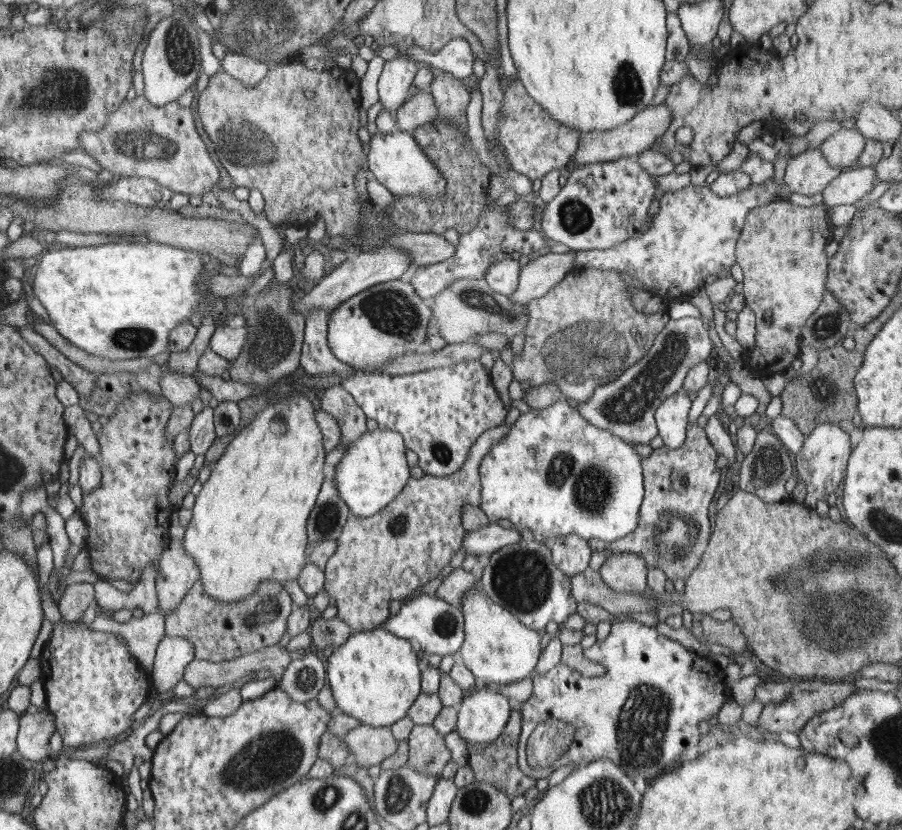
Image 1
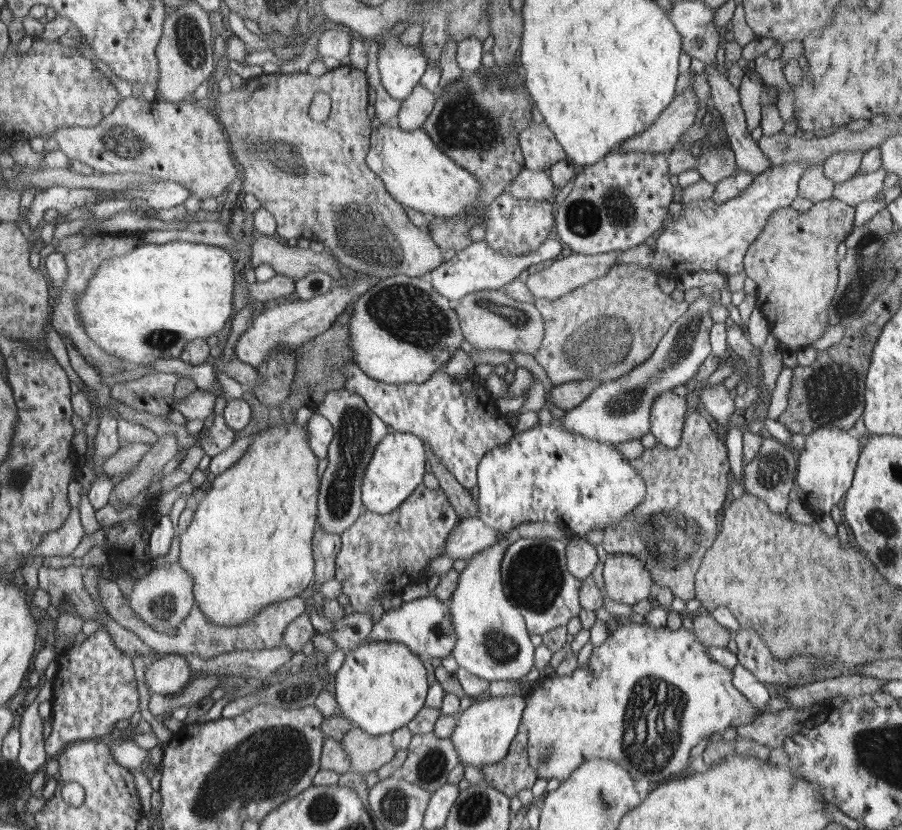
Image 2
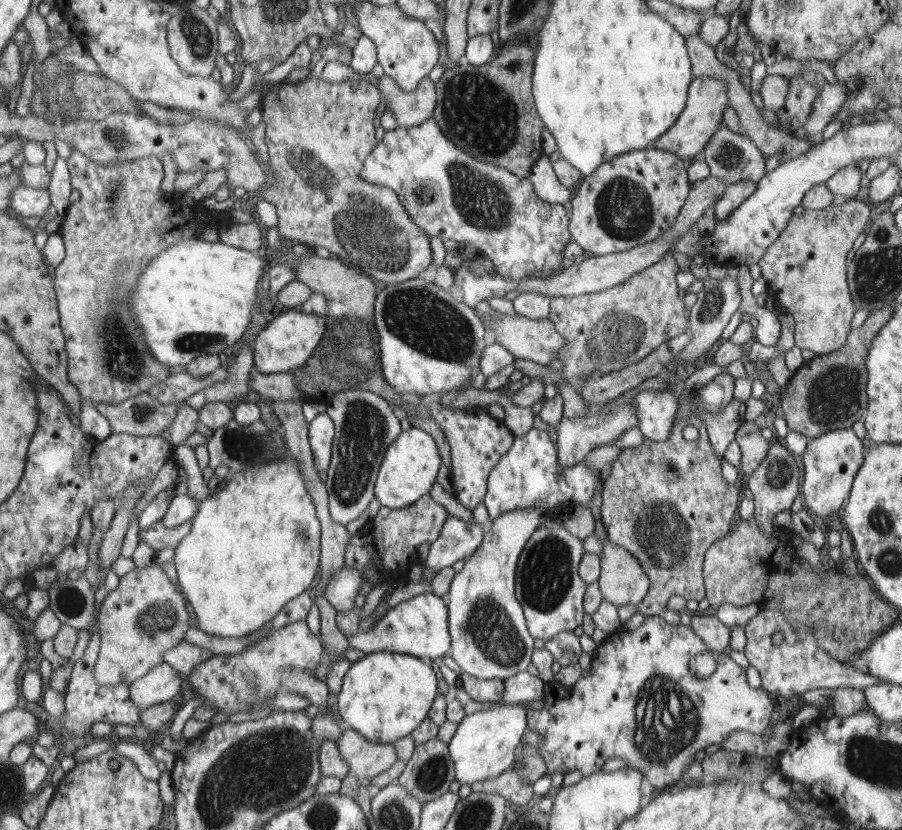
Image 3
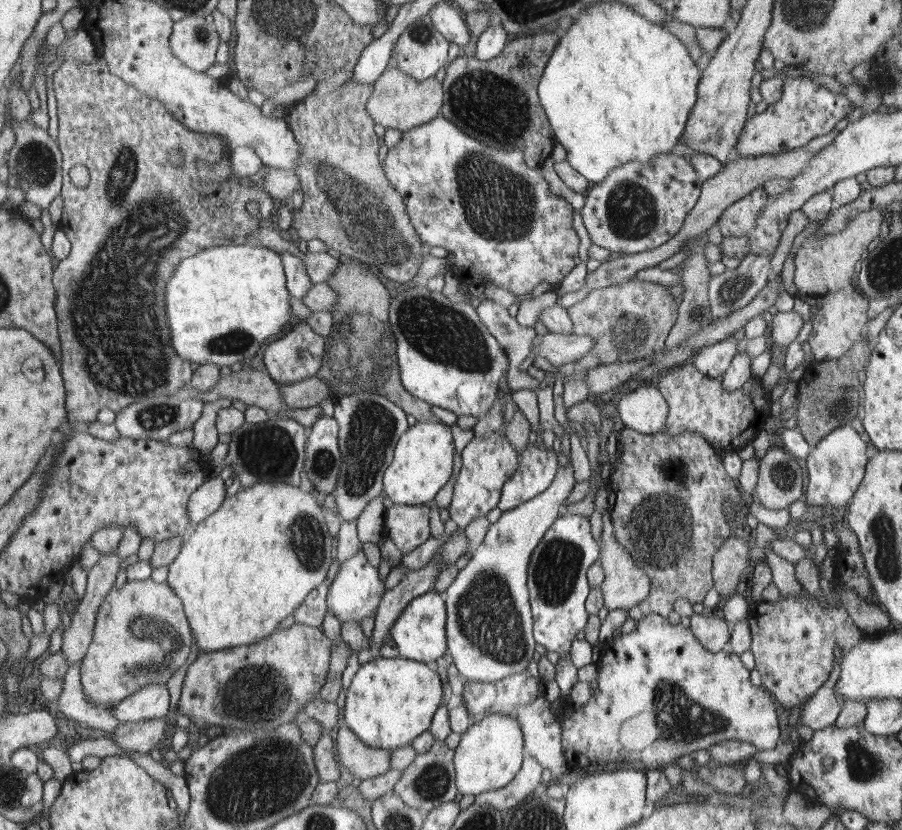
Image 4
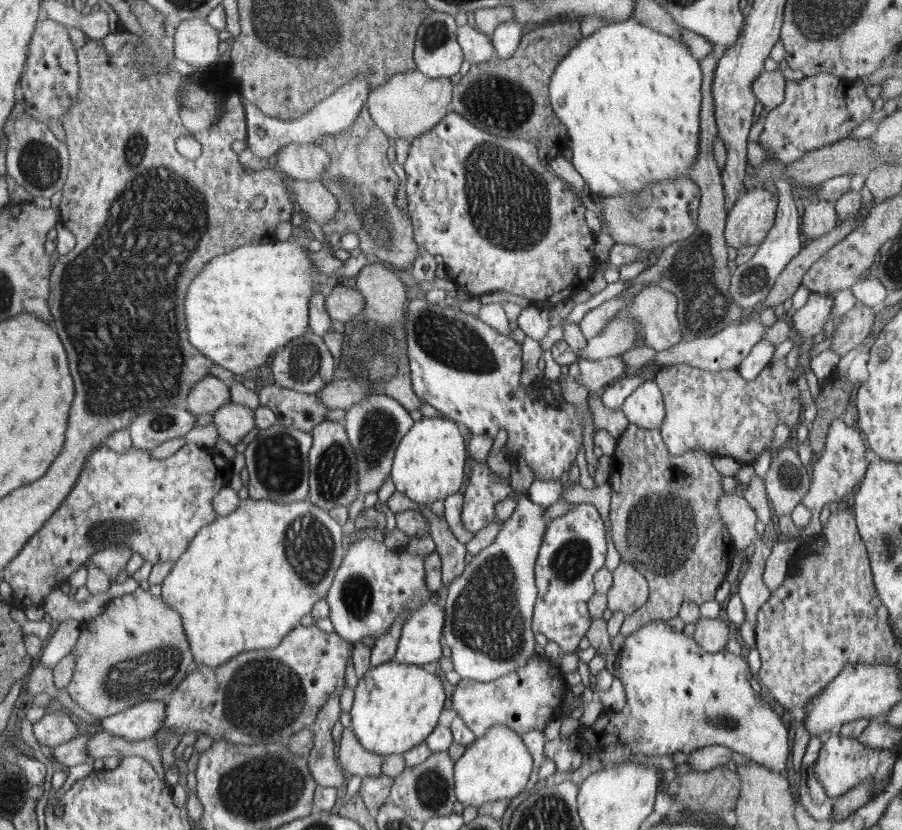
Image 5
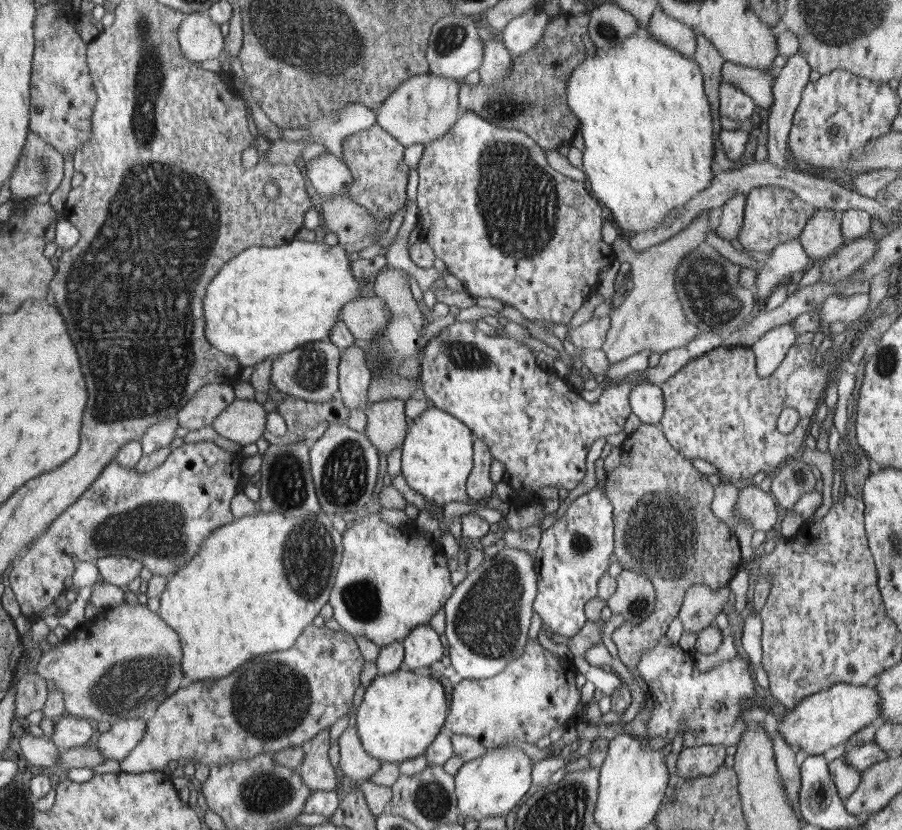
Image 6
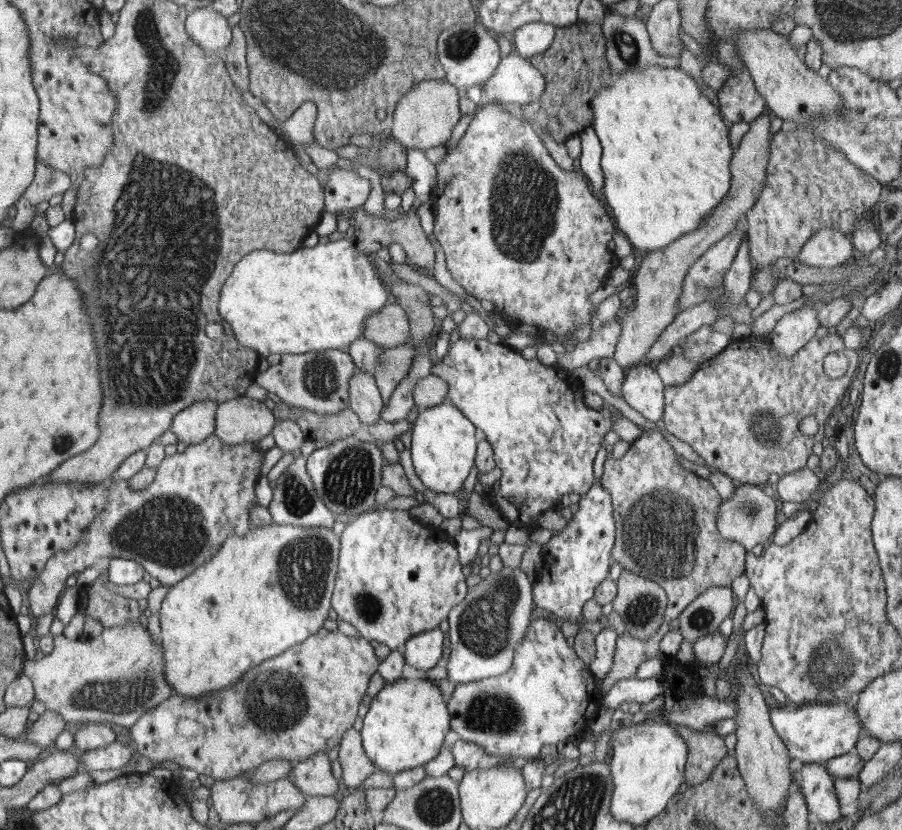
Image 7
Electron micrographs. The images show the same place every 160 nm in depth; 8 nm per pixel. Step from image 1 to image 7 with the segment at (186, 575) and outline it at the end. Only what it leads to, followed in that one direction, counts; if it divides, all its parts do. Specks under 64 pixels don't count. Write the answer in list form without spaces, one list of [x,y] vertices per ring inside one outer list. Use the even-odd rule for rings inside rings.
[[[129,622],[104,629],[98,637],[87,637],[82,634],[75,642],[62,638],[60,634],[54,638],[56,648],[39,660],[26,660],[23,664],[23,673],[29,676],[35,688],[35,698],[44,704],[46,711],[55,710],[66,722],[67,727],[77,728],[87,722],[109,724],[120,723],[129,729],[138,720],[154,710],[162,702],[172,696],[172,690],[165,678],[165,654],[160,643],[156,645],[148,628],[143,628],[140,622]]]

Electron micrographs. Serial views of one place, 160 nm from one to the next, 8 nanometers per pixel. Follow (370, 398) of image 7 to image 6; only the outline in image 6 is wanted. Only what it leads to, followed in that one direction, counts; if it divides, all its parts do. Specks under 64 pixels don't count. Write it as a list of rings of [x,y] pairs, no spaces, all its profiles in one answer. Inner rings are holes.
[[[354,344],[342,350],[339,364],[339,392],[349,410],[364,411],[371,403],[367,401],[367,390],[374,377],[366,365],[364,350]]]

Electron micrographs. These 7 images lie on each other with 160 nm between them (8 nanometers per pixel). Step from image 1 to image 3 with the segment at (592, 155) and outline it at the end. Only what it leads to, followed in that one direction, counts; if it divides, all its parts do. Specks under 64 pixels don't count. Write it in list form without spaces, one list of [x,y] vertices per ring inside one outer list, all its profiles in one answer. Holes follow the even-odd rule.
[[[694,78],[690,82],[686,108],[682,114],[661,137],[654,143],[653,148],[664,150],[678,156],[680,159],[697,159],[704,153],[706,143],[717,133],[723,114],[729,107],[730,101],[726,86],[716,78]]]

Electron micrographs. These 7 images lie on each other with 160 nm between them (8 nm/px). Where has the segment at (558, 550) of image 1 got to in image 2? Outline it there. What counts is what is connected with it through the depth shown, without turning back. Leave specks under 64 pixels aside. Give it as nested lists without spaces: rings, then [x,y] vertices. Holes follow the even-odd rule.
[[[574,537],[567,540],[566,566],[570,574],[582,581],[591,576],[597,563],[597,551],[586,538]]]

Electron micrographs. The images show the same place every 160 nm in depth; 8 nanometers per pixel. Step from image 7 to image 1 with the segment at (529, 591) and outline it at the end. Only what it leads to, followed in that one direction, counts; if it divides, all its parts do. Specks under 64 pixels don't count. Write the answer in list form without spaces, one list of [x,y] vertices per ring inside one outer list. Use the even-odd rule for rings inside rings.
[[[686,316],[680,319],[670,319],[666,326],[657,334],[651,349],[634,366],[629,366],[617,379],[606,382],[594,389],[592,396],[582,403],[576,403],[578,412],[596,428],[609,430],[611,434],[632,444],[650,444],[650,440],[658,436],[655,421],[656,409],[666,397],[679,393],[687,374],[693,366],[711,361],[713,340],[707,327],[698,317]],[[480,583],[465,592],[460,607],[466,624],[459,653],[463,663],[476,678],[495,688],[532,674],[542,651],[542,638],[537,631],[522,625],[515,614],[496,604],[481,590]]]

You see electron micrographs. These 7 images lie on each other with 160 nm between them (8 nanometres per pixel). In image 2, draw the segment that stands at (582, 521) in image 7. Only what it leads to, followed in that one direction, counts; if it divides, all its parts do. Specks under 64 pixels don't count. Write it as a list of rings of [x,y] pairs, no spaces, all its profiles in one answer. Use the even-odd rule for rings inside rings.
[[[518,538],[507,548],[500,574],[506,598],[516,607],[524,617],[525,626],[530,635],[543,635],[554,628],[565,626],[571,618],[579,615],[581,604],[579,590],[582,584],[574,575],[568,572],[566,566],[567,541],[554,540],[554,538]]]

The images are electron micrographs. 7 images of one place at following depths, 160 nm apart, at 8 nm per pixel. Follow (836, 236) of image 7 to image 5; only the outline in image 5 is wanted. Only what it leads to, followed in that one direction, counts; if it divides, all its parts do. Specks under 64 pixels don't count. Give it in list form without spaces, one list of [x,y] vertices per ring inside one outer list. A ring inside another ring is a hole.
[[[814,199],[802,216],[802,232],[810,239],[820,238],[837,226],[835,203]]]

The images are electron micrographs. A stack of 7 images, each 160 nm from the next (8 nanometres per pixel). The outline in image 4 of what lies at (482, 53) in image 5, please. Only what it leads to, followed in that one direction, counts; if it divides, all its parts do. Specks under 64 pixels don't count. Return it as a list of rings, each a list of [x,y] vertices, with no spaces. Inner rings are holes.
[[[440,5],[429,13],[430,20],[435,24],[436,30],[450,42],[465,47],[469,52],[473,40],[463,18],[463,13],[456,5]]]

